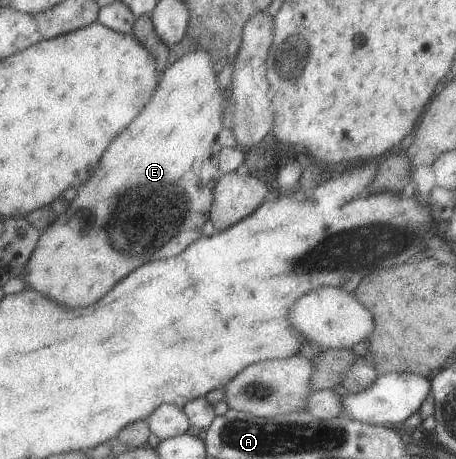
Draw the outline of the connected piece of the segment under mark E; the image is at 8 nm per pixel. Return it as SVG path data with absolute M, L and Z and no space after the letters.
M200 46L198 51L186 52L162 72L150 101L103 151L88 183L75 189L76 197L69 202L68 213L56 217L40 232L23 275L30 289L68 307L86 307L98 301L132 269L150 259L172 257L202 235L200 227L209 219L213 189L222 174L217 166L222 147L216 136L223 128L222 109L228 110L225 107L229 105L212 68L219 57L208 49L202 51Z

